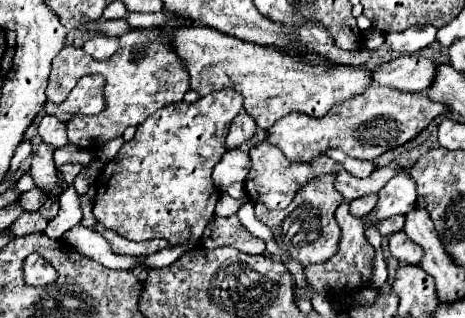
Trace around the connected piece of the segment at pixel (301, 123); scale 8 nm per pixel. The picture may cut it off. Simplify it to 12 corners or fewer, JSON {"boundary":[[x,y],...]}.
{"boundary":[[371,85],[319,119],[285,115],[267,141],[291,161],[327,149],[373,161],[447,105]]}

